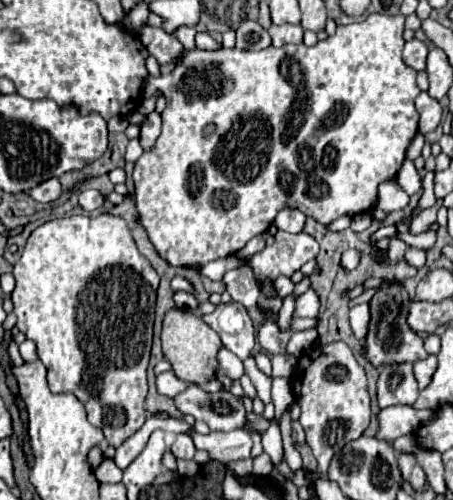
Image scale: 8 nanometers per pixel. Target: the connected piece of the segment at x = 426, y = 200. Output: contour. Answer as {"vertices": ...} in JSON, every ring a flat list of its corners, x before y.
{"vertices":[[427,172,422,179,422,196,411,214,411,219,414,219,421,211,426,208,432,207,436,203,436,197,434,194,434,172]]}

